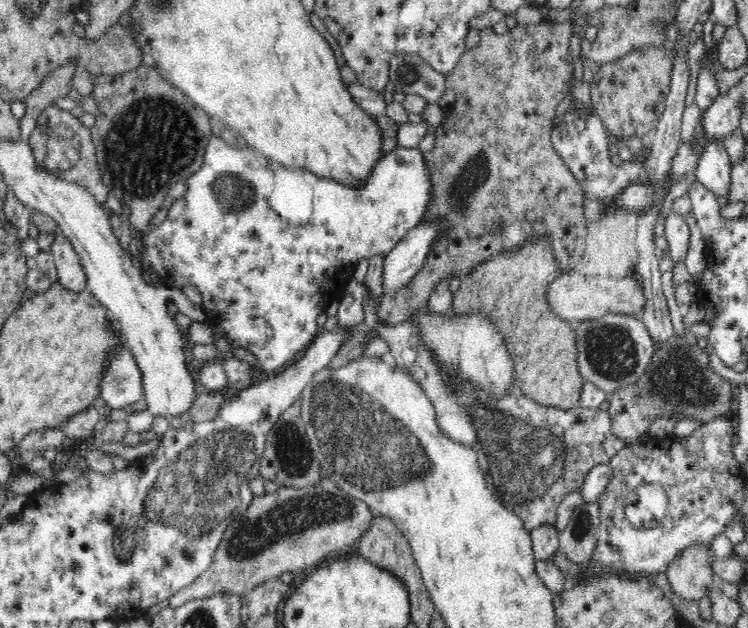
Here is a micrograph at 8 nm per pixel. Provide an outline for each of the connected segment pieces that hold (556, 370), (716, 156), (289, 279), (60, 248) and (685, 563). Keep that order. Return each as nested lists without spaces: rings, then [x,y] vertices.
[[[550,235],[538,237],[516,246],[508,253],[500,253],[498,256],[488,257],[486,261],[476,265],[461,280],[458,290],[453,293],[451,310],[456,315],[466,315],[472,311],[480,311],[504,335],[502,339],[505,340],[505,344],[508,347],[517,377],[517,382],[515,383],[517,394],[526,395],[526,397],[530,397],[532,401],[536,401],[541,406],[570,410],[573,407],[579,407],[581,387],[585,383],[578,371],[576,331],[572,329],[572,324],[559,320],[554,311],[550,309],[548,299],[546,299],[548,284],[556,276],[560,276],[564,272],[570,271],[562,271],[558,261],[554,261]]]
[[[712,139],[704,146],[702,156],[697,160],[695,175],[722,205],[728,204],[728,187],[731,183],[731,164],[722,139]]]
[[[212,136],[208,148],[204,152],[203,165],[194,174],[191,174],[184,183],[186,192],[182,198],[173,202],[166,219],[148,233],[147,228],[140,230],[141,241],[138,243],[143,248],[143,252],[142,257],[135,261],[143,271],[153,268],[153,273],[159,274],[160,284],[177,289],[187,284],[196,286],[202,296],[204,312],[206,311],[210,318],[222,317],[222,322],[218,326],[228,332],[227,338],[229,338],[224,344],[228,344],[232,352],[234,352],[235,347],[242,347],[250,351],[258,361],[262,377],[277,374],[301,356],[301,353],[314,341],[314,336],[318,332],[316,318],[324,313],[324,309],[333,299],[345,289],[353,287],[352,276],[358,260],[369,259],[374,254],[381,254],[385,257],[397,245],[397,242],[408,234],[408,231],[422,223],[422,218],[426,214],[426,206],[432,200],[430,173],[428,173],[428,167],[424,165],[423,154],[417,148],[396,148],[394,151],[384,154],[383,158],[374,164],[364,186],[344,186],[335,180],[320,178],[309,170],[281,165],[279,162],[268,159],[264,154],[257,153],[255,149],[238,150],[235,145],[228,146],[222,137]]]
[[[59,231],[51,246],[50,257],[54,261],[58,283],[65,289],[80,292],[87,288],[87,276],[83,271],[80,257],[68,238]]]
[[[706,545],[684,549],[665,572],[670,591],[684,601],[699,602],[701,598],[708,597],[717,582],[712,571],[712,553],[711,547]]]

